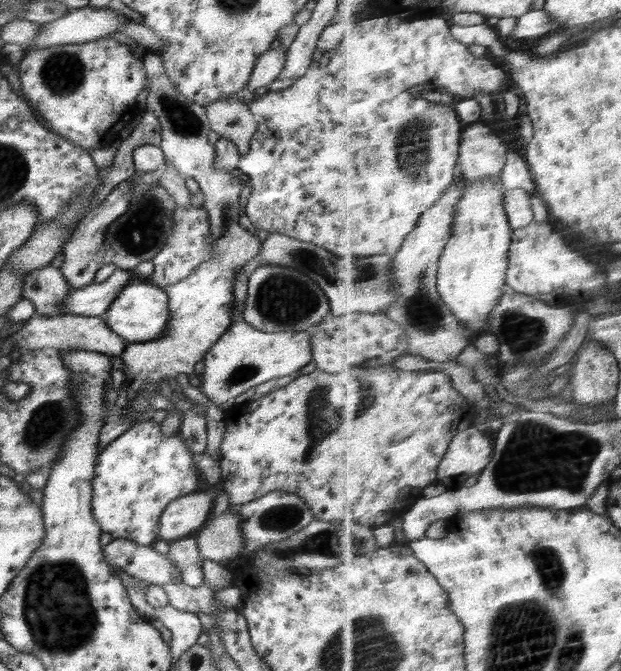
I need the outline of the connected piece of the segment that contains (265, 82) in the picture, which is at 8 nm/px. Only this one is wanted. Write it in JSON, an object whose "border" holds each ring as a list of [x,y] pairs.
{"border":[[[284,46],[277,48],[271,48],[264,51],[256,64],[253,66],[250,78],[246,84],[246,87],[253,91],[260,86],[268,86],[272,81],[278,78],[278,75],[282,72],[284,58],[287,54],[287,49]]]}

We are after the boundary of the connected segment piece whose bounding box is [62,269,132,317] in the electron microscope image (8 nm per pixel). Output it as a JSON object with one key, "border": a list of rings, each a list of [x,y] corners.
{"border":[[[116,269],[102,283],[92,282],[84,288],[73,289],[66,296],[62,311],[64,314],[101,317],[116,298],[116,294],[130,282],[132,274],[128,269]]]}

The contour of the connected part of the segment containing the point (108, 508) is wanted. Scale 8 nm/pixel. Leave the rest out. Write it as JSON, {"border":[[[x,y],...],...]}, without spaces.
{"border":[[[151,417],[138,421],[98,453],[92,477],[92,514],[100,530],[108,532],[114,539],[128,539],[136,544],[153,546],[159,539],[159,518],[167,504],[193,493],[202,482],[190,449],[178,434],[170,437],[162,435],[160,426]]]}

